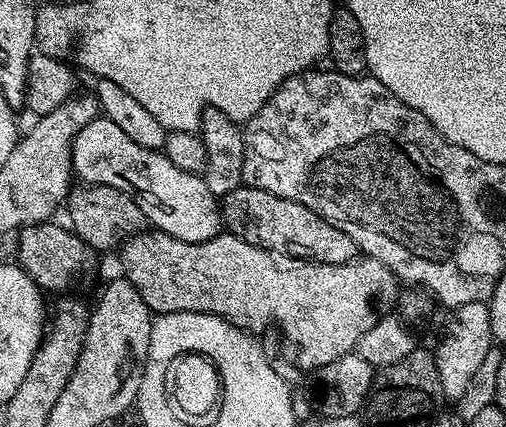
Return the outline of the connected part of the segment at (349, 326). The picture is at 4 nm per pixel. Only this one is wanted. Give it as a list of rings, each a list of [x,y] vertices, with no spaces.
[[[150,229],[131,238],[121,251],[122,267],[126,270],[123,271],[124,277],[136,289],[136,293],[144,297],[144,305],[148,305],[151,312],[167,315],[191,311],[219,315],[221,319],[251,333],[259,333],[275,323],[298,350],[299,365],[311,372],[351,354],[357,348],[360,337],[364,337],[364,333],[378,323],[383,313],[393,312],[400,298],[398,276],[375,259],[355,257],[349,263],[340,265],[315,263],[248,245],[248,241],[229,233],[219,233],[214,239],[203,243],[189,243],[165,235],[163,231]]]

